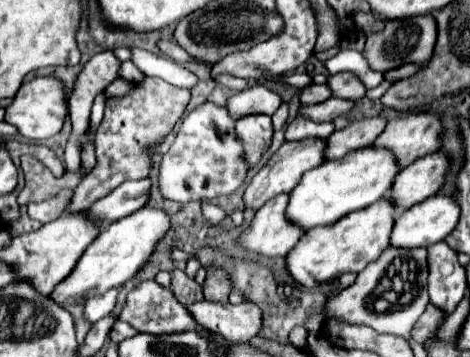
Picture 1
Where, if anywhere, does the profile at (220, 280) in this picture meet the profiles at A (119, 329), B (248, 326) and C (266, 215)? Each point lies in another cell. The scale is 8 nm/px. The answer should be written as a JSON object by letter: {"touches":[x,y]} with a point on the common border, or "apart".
{"A":"apart","B":{"touches":[216,300]},"C":"apart"}

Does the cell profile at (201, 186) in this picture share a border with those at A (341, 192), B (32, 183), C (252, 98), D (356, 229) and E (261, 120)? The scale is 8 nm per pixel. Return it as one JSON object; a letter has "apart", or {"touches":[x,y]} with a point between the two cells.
{"A":"apart","B":"apart","C":{"touches":[230,113]},"D":"apart","E":{"touches":[242,144]}}

